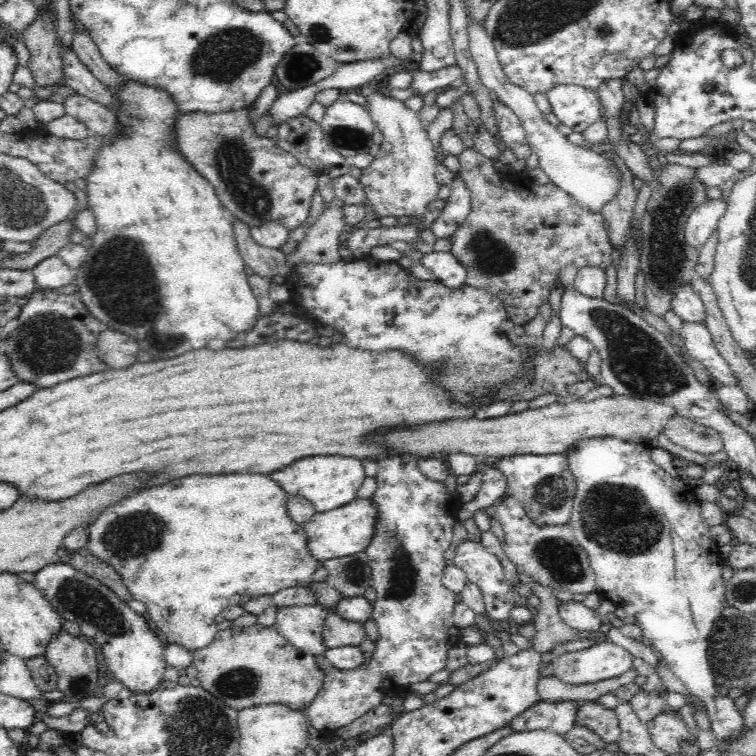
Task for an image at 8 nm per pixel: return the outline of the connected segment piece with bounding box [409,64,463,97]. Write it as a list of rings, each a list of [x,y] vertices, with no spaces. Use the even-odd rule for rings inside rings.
[[[454,64],[454,66],[448,66],[448,68],[441,68],[436,71],[423,71],[422,69],[416,69],[411,71],[412,82],[410,84],[410,90],[415,95],[424,96],[436,88],[444,88],[457,78],[459,78],[463,71],[461,68]]]

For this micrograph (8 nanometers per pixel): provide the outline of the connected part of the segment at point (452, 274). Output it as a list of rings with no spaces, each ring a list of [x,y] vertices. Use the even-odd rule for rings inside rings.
[[[450,251],[424,253],[420,263],[448,288],[458,288],[465,284],[465,268]]]

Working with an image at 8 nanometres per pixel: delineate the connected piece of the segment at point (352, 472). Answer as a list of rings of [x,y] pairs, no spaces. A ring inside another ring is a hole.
[[[310,456],[310,458],[298,460],[298,462],[290,464],[288,468],[272,474],[272,478],[288,494],[302,496],[310,500],[316,512],[328,512],[356,499],[356,492],[366,477],[362,460],[344,458],[344,456]]]

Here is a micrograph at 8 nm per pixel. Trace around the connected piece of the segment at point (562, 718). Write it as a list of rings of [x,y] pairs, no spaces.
[[[567,700],[566,702],[538,701],[536,704],[513,718],[508,725],[512,732],[530,732],[548,730],[564,735],[575,727],[576,710],[584,701]]]

